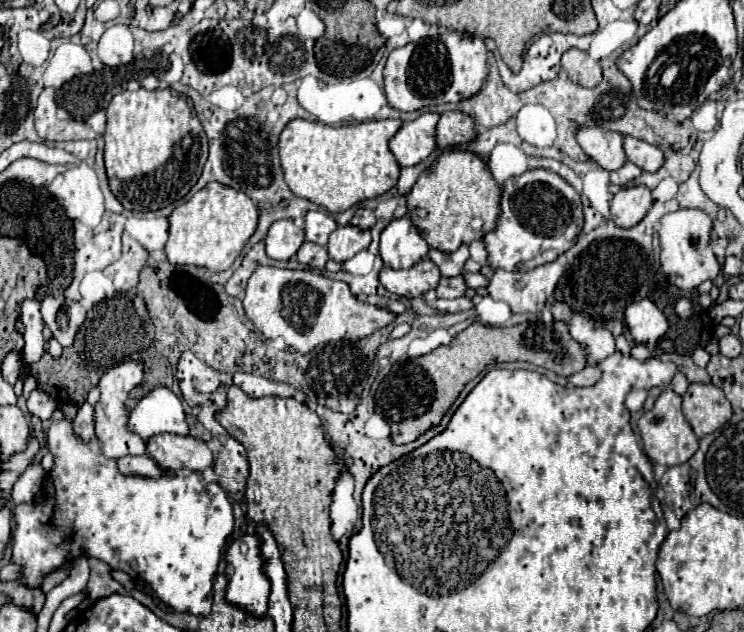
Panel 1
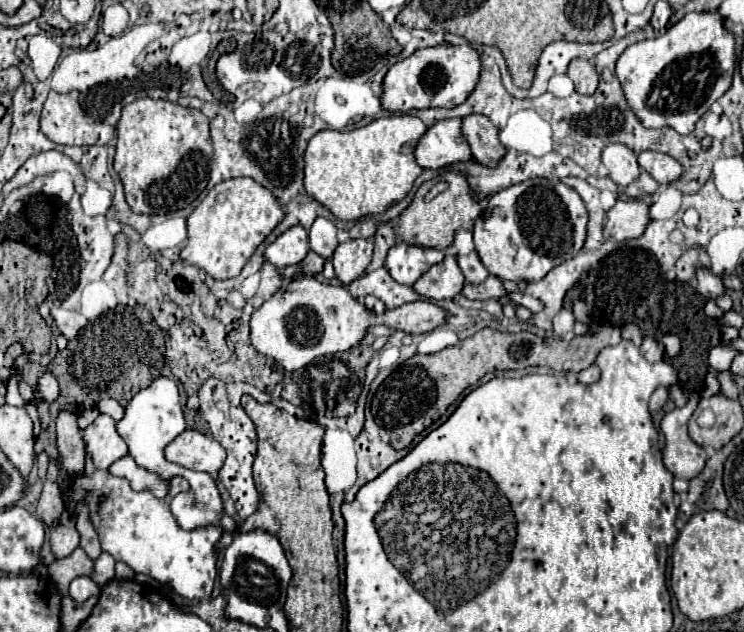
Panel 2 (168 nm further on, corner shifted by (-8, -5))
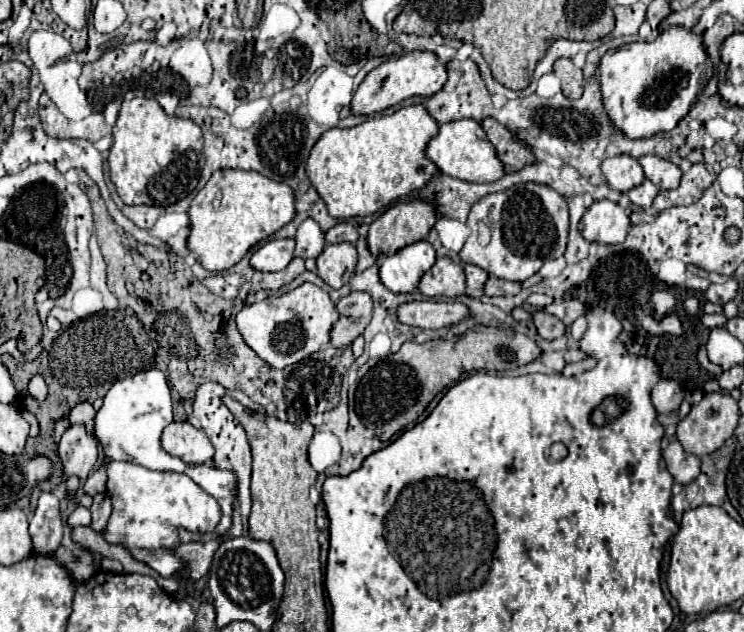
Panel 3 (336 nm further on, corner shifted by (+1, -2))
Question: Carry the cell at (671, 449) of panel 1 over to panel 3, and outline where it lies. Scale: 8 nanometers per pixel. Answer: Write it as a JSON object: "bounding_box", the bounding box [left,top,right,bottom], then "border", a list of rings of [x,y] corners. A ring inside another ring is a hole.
{"bounding_box":[663,442,701,484],"border":[[[671,442],[663,450],[663,458],[667,462],[667,470],[671,472],[677,484],[689,484],[701,474],[701,462],[695,454],[687,454],[679,442]]]}

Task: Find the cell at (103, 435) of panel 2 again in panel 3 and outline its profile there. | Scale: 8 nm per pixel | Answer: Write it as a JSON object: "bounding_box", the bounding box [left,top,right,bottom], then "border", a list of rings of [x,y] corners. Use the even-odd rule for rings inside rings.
{"bounding_box":[59,426,97,482],"border":[[[71,426],[59,442],[63,474],[77,476],[81,482],[85,482],[89,476],[93,464],[97,462],[97,454],[97,442],[85,432],[83,426]]]}

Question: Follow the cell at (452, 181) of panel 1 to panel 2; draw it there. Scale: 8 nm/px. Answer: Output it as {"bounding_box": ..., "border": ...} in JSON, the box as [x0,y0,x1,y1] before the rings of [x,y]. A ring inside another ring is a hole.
{"bounding_box":[396,171,482,249],"border":[[[446,171],[442,175],[438,175],[436,179],[424,183],[412,203],[408,205],[408,209],[404,209],[404,213],[398,217],[398,225],[396,225],[396,233],[398,233],[398,239],[410,243],[410,245],[422,245],[422,247],[434,247],[434,249],[446,249],[454,243],[454,237],[456,237],[456,231],[458,229],[466,229],[466,231],[472,231],[474,229],[474,223],[478,221],[478,217],[482,215],[482,203],[478,197],[474,197],[470,193],[470,185],[468,185],[468,179],[458,173],[458,171]],[[436,181],[446,181],[448,187],[434,195],[430,201],[426,199],[428,191],[436,185]]]}

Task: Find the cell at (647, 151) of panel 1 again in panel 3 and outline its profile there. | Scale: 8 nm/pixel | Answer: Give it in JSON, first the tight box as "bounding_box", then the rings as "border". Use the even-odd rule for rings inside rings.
{"bounding_box":[639,154,681,190],"border":[[[649,154],[639,158],[639,164],[643,166],[645,176],[661,190],[675,190],[681,182],[681,170],[665,158]]]}

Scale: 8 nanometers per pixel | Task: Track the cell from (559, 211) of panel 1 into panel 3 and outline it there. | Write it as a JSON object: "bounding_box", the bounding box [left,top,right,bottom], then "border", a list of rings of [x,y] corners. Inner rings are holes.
{"bounding_box":[459,182,569,282],"border":[[[527,182],[481,198],[471,208],[467,226],[473,230],[473,234],[467,238],[459,252],[461,260],[483,268],[495,278],[523,282],[533,276],[545,262],[555,260],[565,252],[569,208],[567,200],[553,188]],[[477,222],[485,222],[491,228],[491,242],[487,246],[477,242]]]}

